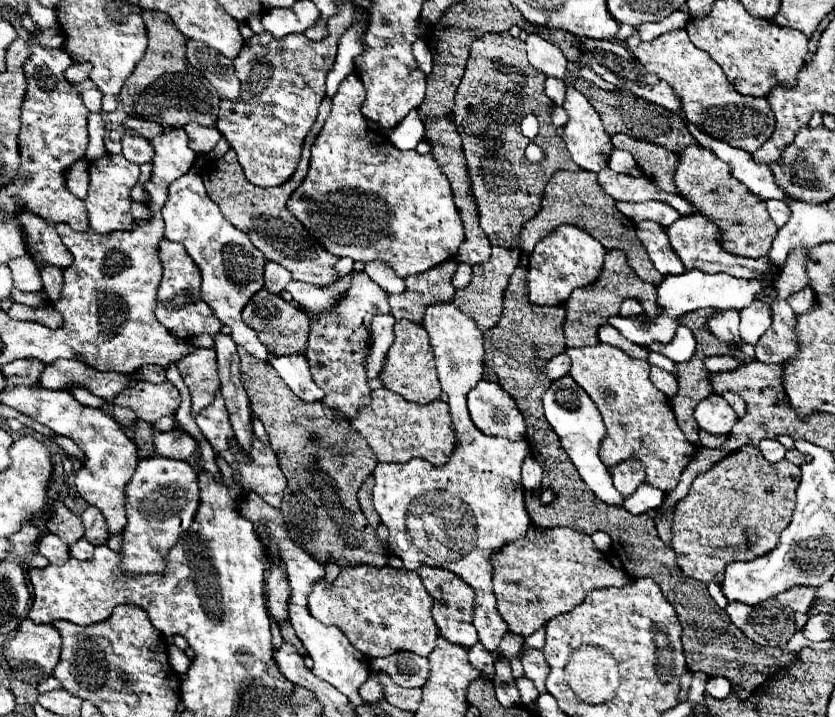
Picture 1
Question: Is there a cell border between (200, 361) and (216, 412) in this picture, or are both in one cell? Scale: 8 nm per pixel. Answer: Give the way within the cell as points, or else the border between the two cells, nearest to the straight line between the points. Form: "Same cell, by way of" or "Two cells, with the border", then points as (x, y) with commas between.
Two cells, with the border (195, 418), (205, 407), (213, 403), (216, 392), (220, 389)

